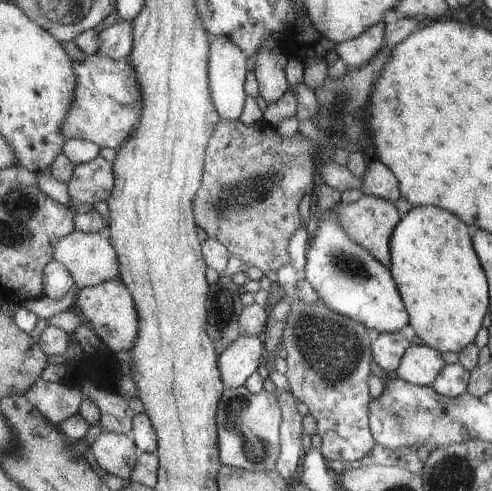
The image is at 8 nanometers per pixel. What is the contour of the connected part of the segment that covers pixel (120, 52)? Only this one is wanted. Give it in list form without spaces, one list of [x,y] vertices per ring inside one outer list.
[[[119,19],[98,34],[101,43],[96,53],[115,60],[127,58],[134,49],[133,31],[133,20]]]

